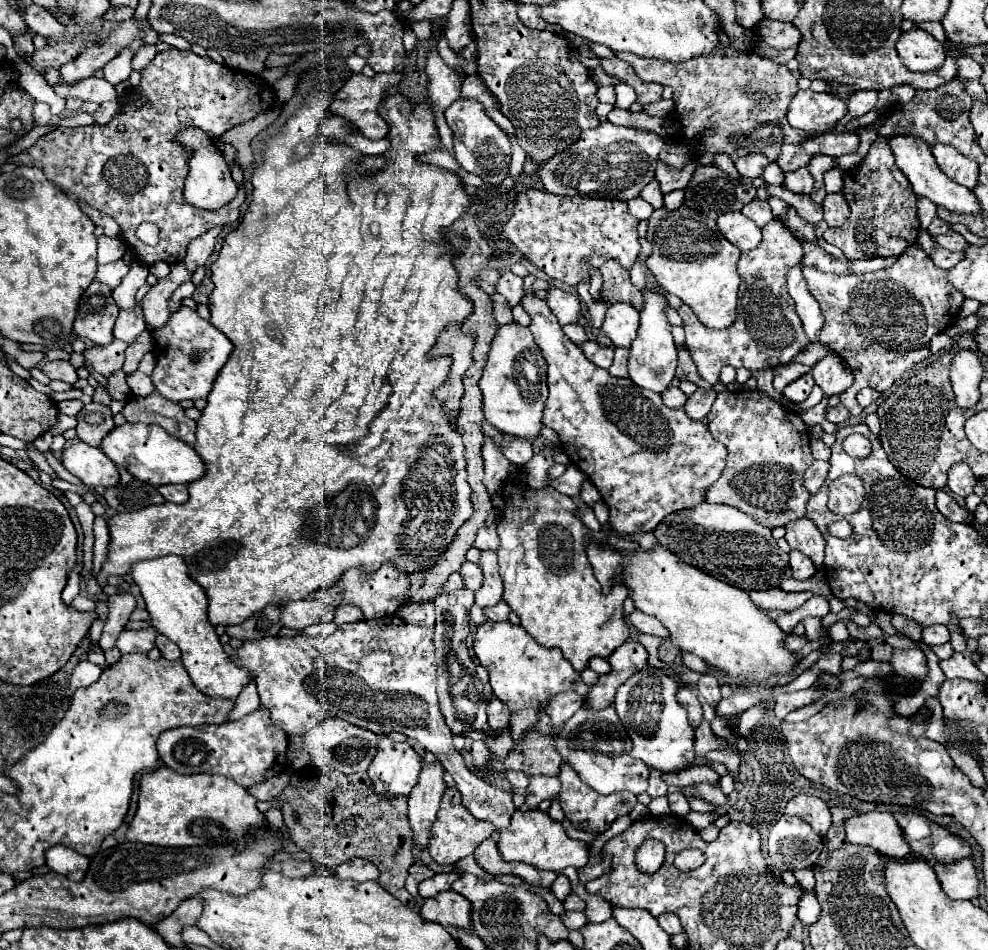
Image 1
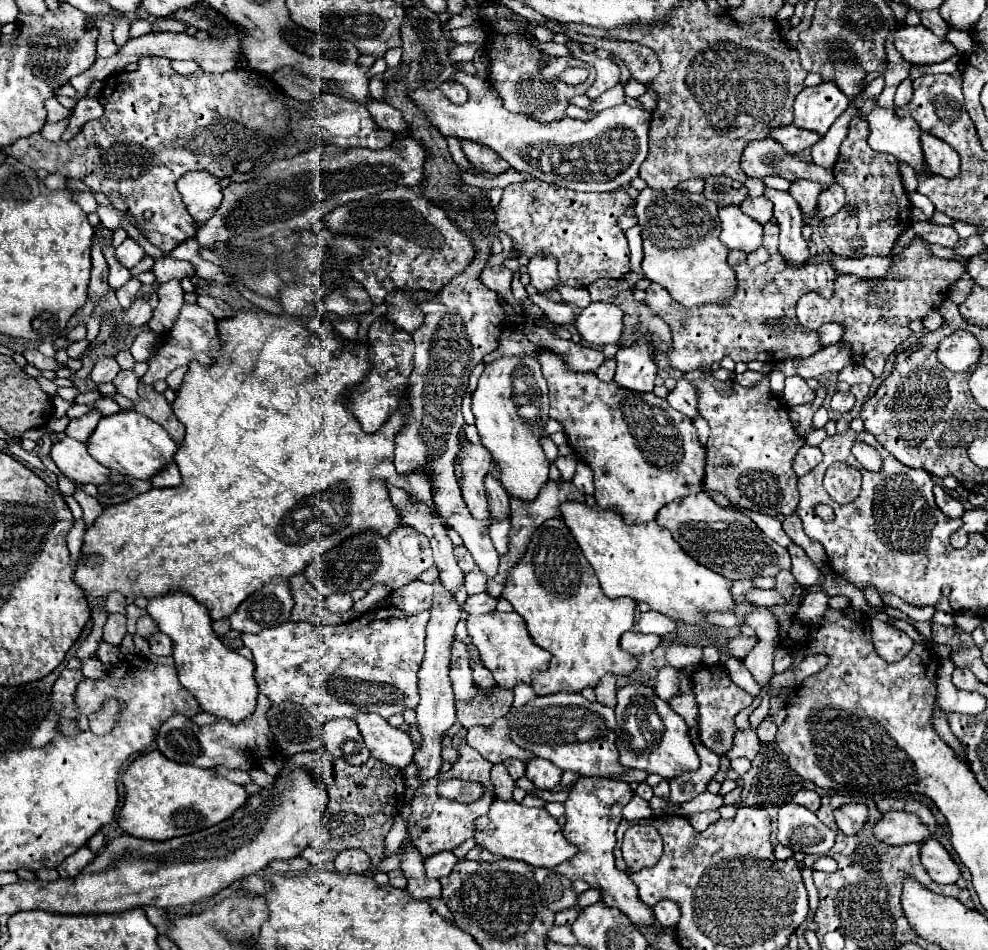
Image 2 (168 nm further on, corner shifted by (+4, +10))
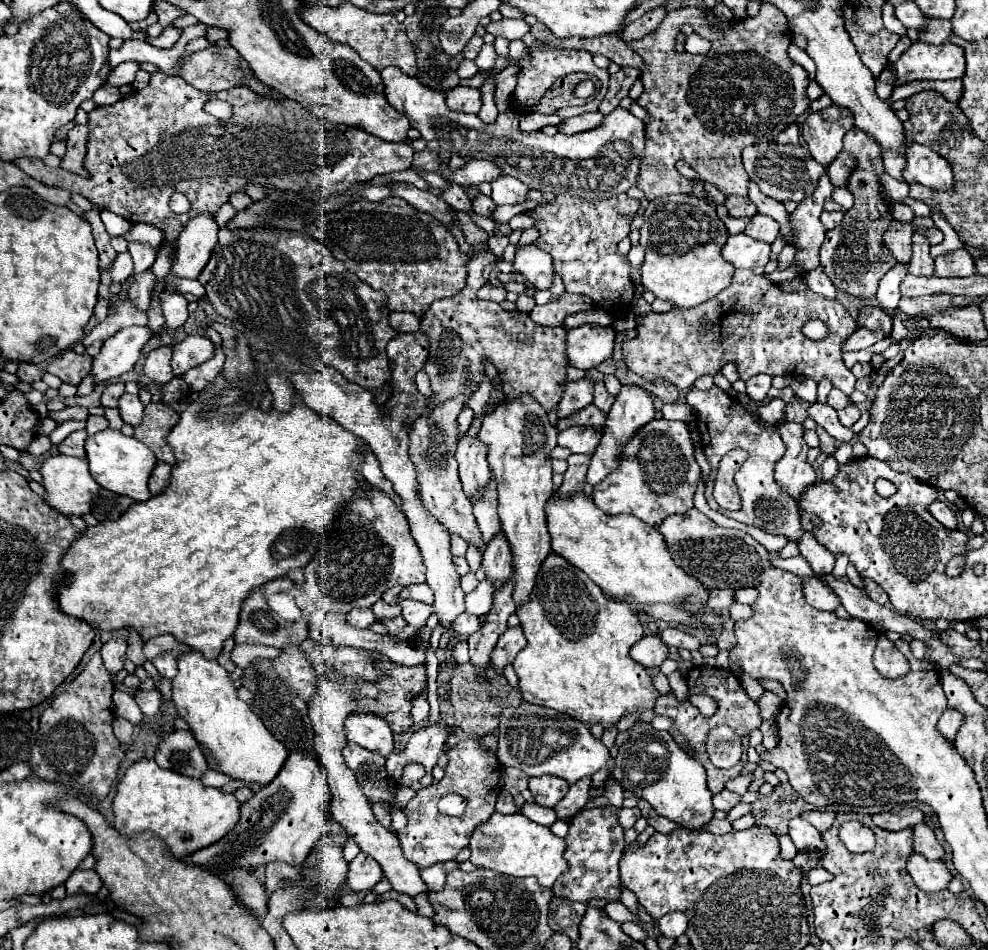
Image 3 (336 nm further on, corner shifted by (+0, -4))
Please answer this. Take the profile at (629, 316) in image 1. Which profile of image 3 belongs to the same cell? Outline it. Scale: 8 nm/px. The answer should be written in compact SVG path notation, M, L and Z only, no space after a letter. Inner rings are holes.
M584 324L568 332L566 354L568 360L582 370L598 366L612 356L616 332L610 326Z

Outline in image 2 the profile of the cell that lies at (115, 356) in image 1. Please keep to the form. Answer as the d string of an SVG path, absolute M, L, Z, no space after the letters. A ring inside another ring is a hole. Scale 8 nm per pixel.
M100 358L90 374L94 384L102 384L102 382L112 382L114 376L120 372L120 366L114 358Z

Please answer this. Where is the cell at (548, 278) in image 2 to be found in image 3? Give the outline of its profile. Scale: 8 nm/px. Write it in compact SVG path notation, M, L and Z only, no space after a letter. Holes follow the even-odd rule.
M524 246L516 250L514 270L522 272L524 278L532 282L536 290L550 290L552 286L552 280L554 280L552 258L536 246Z

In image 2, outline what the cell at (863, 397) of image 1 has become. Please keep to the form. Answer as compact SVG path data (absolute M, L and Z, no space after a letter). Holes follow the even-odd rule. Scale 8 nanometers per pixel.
M850 364L848 368L842 368L842 370L838 372L838 380L840 380L840 382L846 382L846 384L860 384L860 382L872 384L874 376L872 376L872 372L868 372L864 366Z

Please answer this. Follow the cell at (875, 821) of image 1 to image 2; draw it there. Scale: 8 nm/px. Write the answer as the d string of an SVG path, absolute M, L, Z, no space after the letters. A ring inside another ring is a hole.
M888 812L882 816L882 820L874 826L874 834L878 840L900 846L908 842L922 844L926 838L930 838L930 832L922 820L918 820L916 814L910 812Z

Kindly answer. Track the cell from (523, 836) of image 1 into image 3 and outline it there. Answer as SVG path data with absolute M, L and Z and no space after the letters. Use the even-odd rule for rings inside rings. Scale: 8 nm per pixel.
M494 812L488 824L482 824L474 830L470 838L470 862L508 876L536 876L538 882L550 888L564 870L568 870L568 862L564 858L566 842L550 832L550 828L540 826L528 820L524 814L500 814Z

